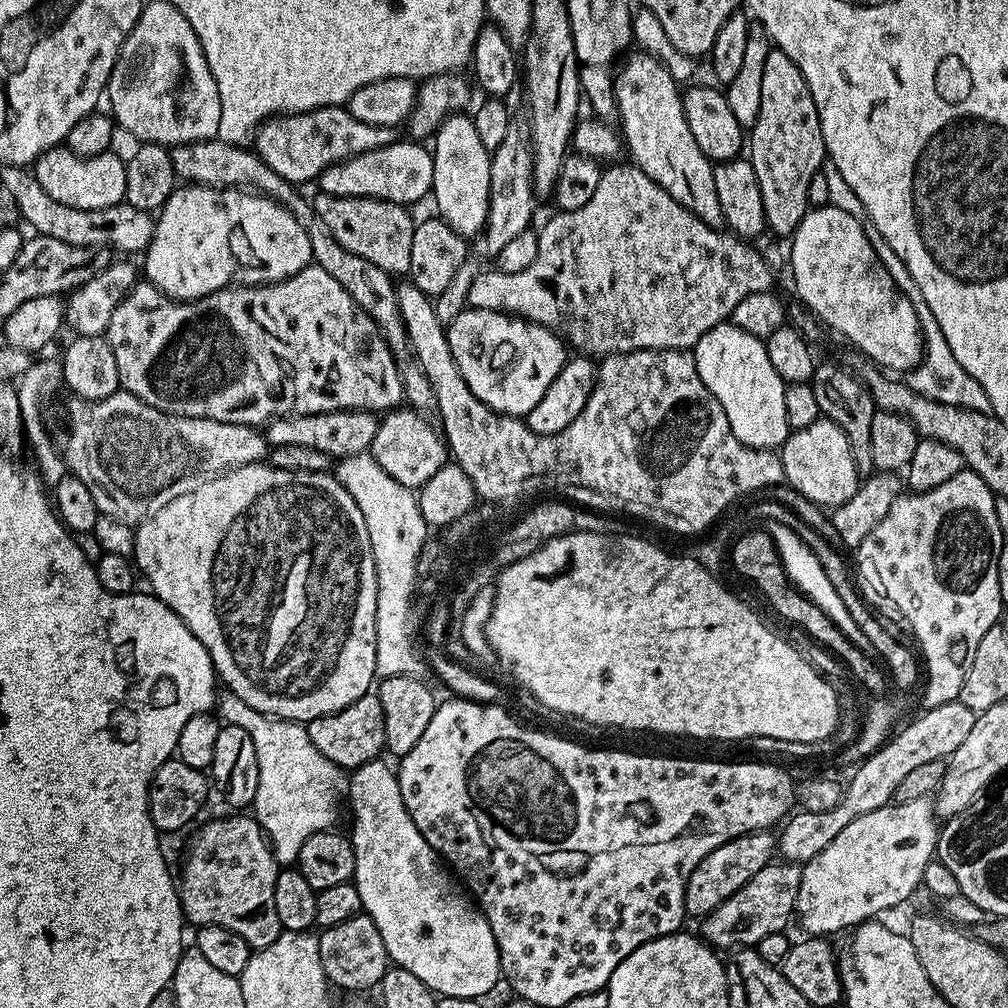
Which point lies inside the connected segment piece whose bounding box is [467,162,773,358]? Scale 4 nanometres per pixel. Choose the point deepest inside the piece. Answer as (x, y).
(632, 269)

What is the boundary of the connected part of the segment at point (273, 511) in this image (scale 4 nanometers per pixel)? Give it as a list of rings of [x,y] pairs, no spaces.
[[[267,462],[247,464],[232,468],[212,480],[199,484],[194,490],[166,502],[153,516],[135,525],[136,537],[131,559],[139,575],[148,579],[151,595],[170,606],[186,626],[206,646],[212,664],[216,668],[219,683],[234,693],[246,706],[264,716],[278,720],[307,722],[314,718],[340,712],[346,706],[369,695],[368,688],[378,676],[376,666],[376,611],[378,610],[378,578],[374,566],[374,550],[370,546],[370,530],[366,530],[366,518],[358,510],[358,502],[328,472],[291,472],[273,468]]]

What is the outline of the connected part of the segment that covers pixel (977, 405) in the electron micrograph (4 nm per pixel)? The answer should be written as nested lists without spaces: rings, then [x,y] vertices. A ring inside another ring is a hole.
[[[825,159],[822,170],[826,174],[826,183],[830,190],[828,204],[838,210],[846,210],[846,214],[850,214],[850,218],[858,221],[858,226],[862,226],[870,246],[874,246],[874,254],[878,254],[882,266],[886,266],[890,278],[896,283],[896,289],[908,299],[910,306],[914,306],[914,310],[918,314],[920,333],[924,339],[924,356],[920,359],[920,363],[907,373],[906,383],[915,392],[934,402],[942,402],[946,406],[958,406],[975,412],[991,413],[992,407],[990,406],[990,398],[986,398],[986,390],[982,386],[978,386],[978,382],[974,382],[974,378],[970,378],[970,374],[966,374],[966,370],[962,370],[958,358],[954,358],[954,350],[950,350],[950,342],[946,342],[946,334],[942,334],[942,326],[938,326],[938,318],[934,318],[930,306],[926,306],[926,298],[922,298],[922,290],[918,290],[918,282],[914,282],[910,270],[906,270],[906,262],[902,262],[902,258],[898,258],[898,254],[894,254],[890,242],[886,242],[886,238],[882,238],[882,230],[878,230],[878,226],[874,226],[870,214],[866,214],[866,206],[862,206],[862,198],[858,198],[858,194],[854,194],[854,190],[850,190],[846,178],[842,178],[842,173],[839,172],[838,166],[834,166],[832,160]]]

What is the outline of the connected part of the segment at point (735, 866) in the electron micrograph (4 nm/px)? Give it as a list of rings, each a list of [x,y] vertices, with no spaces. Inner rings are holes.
[[[761,830],[747,832],[744,836],[734,838],[722,846],[710,850],[710,854],[706,854],[706,858],[702,858],[702,862],[698,862],[698,866],[694,866],[694,870],[686,882],[685,913],[689,917],[708,916],[718,906],[722,906],[722,902],[729,900],[735,892],[742,890],[742,886],[746,886],[746,882],[750,882],[750,878],[754,878],[754,874],[758,874],[758,870],[762,870],[762,866],[769,864],[777,848],[777,837],[771,831]]]

